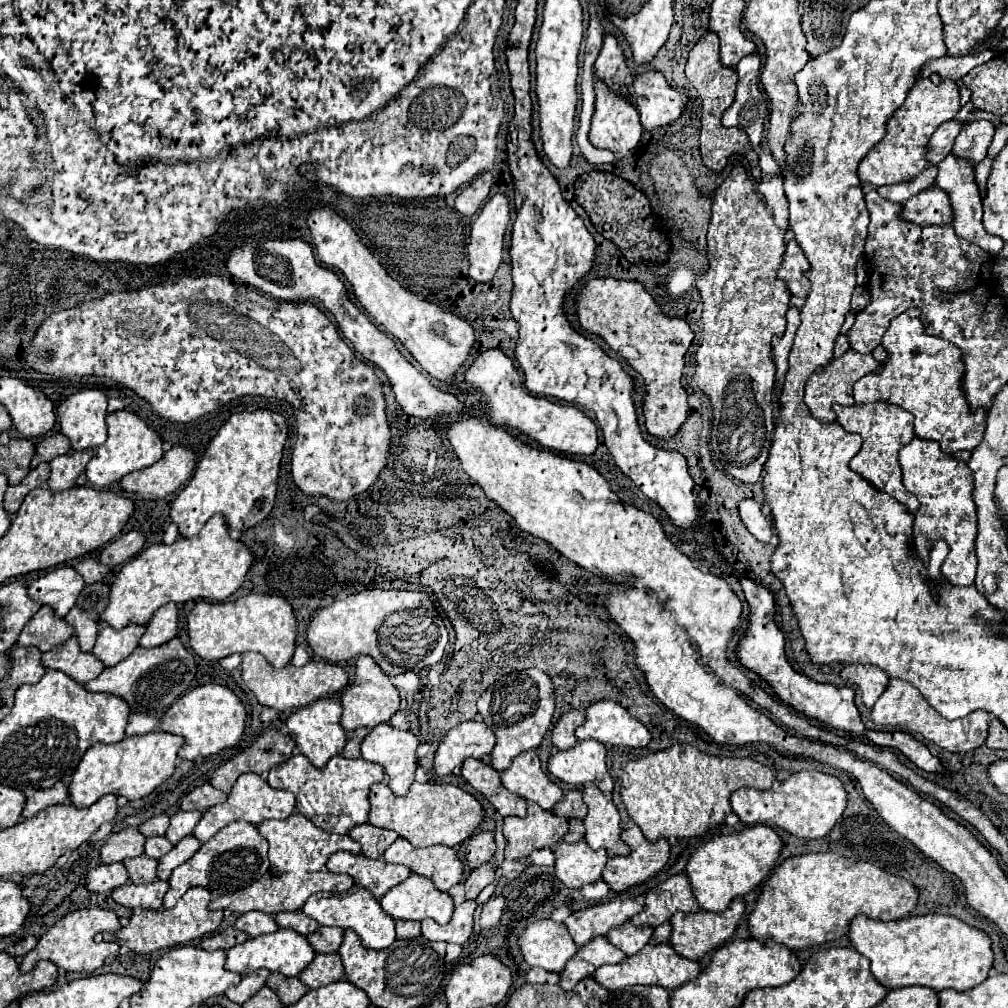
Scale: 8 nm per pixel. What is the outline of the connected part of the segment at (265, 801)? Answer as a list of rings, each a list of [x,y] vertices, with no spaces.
[[[248,772],[248,774],[242,774],[236,780],[236,784],[232,786],[226,802],[216,804],[216,806],[208,808],[202,814],[202,820],[196,824],[196,828],[194,828],[192,834],[204,844],[204,842],[208,842],[212,836],[216,836],[224,826],[228,826],[234,820],[246,820],[246,822],[258,826],[260,822],[270,820],[270,818],[274,818],[274,820],[286,820],[294,812],[294,808],[296,808],[296,804],[294,804],[294,796],[290,792],[286,792],[286,790],[274,790],[258,774]]]

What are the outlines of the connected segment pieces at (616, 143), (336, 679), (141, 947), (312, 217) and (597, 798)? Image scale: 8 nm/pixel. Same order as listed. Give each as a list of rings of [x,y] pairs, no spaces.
[[[598,80],[594,84],[594,92],[596,92],[596,108],[594,108],[588,140],[592,146],[610,150],[610,152],[614,152],[616,160],[622,160],[630,150],[634,150],[638,146],[642,130],[644,130],[636,116],[636,108],[632,108],[632,104],[628,104],[628,100],[620,100],[620,96],[616,96],[616,92],[608,92],[608,88],[604,88],[604,84],[598,84]]]
[[[246,652],[246,654],[242,654],[242,680],[254,692],[256,700],[262,706],[270,706],[270,708],[276,708],[278,712],[284,712],[284,710],[308,706],[314,700],[318,700],[322,694],[340,692],[348,684],[348,674],[340,666],[328,664],[324,660],[318,660],[318,662],[310,660],[308,664],[304,664],[300,668],[296,668],[292,664],[288,664],[284,668],[272,668],[264,660],[264,656],[260,656],[256,652]]]
[[[190,888],[174,908],[166,910],[134,910],[130,924],[120,928],[118,932],[114,932],[116,940],[120,944],[126,944],[132,952],[138,954],[148,954],[160,948],[172,948],[178,944],[186,944],[190,940],[202,938],[206,934],[212,934],[220,922],[222,922],[222,910],[208,910],[208,902],[210,902],[210,892],[206,888]]]
[[[312,208],[306,220],[320,262],[326,266],[334,266],[346,276],[354,290],[354,296],[366,308],[366,312],[378,324],[382,324],[388,334],[402,342],[402,346],[414,356],[422,370],[426,370],[432,378],[438,378],[444,384],[454,384],[458,368],[464,364],[476,342],[474,328],[466,320],[442,310],[440,306],[414,298],[412,292],[408,292],[394,278],[390,278],[384,266],[360,242],[350,224],[340,218],[332,208]]]
[[[584,784],[582,798],[588,806],[584,818],[586,842],[592,850],[608,850],[614,856],[626,856],[628,844],[620,840],[620,814],[610,798],[606,798],[594,784]]]

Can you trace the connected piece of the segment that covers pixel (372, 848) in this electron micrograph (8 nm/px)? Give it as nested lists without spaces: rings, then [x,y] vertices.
[[[362,824],[356,826],[348,832],[348,836],[352,840],[356,840],[362,846],[362,854],[366,858],[382,858],[384,850],[398,838],[396,832],[390,830],[380,830],[380,828],[372,828],[370,824]]]

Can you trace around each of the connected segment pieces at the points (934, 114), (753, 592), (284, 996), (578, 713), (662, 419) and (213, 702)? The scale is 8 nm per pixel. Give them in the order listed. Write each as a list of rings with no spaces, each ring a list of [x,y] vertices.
[[[918,76],[916,84],[910,88],[904,104],[888,118],[886,136],[882,146],[874,146],[858,166],[858,178],[872,186],[884,184],[900,184],[916,178],[922,170],[928,168],[924,160],[928,138],[936,132],[936,128],[948,120],[952,120],[960,110],[958,102],[958,86],[956,82],[944,78],[940,84],[934,84],[930,78]]]
[[[738,576],[738,582],[740,582],[742,592],[746,596],[746,602],[750,606],[748,626],[744,630],[742,640],[738,642],[738,650],[736,650],[738,662],[744,668],[756,672],[764,682],[768,682],[772,686],[774,694],[784,704],[792,706],[796,712],[802,712],[818,722],[830,724],[832,728],[836,728],[840,732],[862,736],[866,732],[866,728],[864,728],[864,724],[860,720],[860,712],[854,704],[854,688],[848,688],[848,686],[838,688],[834,684],[820,684],[820,682],[814,682],[814,680],[806,678],[804,674],[796,672],[788,664],[786,654],[784,654],[784,634],[774,624],[774,596],[772,596],[772,592],[746,576]]]
[[[270,972],[266,986],[272,988],[278,994],[280,1002],[286,1006],[298,1002],[308,990],[298,978],[284,978],[284,974],[276,974],[276,972]]]
[[[570,710],[560,716],[560,720],[552,728],[552,744],[558,750],[568,750],[576,744],[574,730],[584,722],[584,712],[582,710]]]
[[[594,278],[582,284],[576,294],[576,314],[580,326],[600,336],[620,358],[624,358],[642,378],[646,398],[642,400],[644,424],[650,436],[670,440],[686,420],[688,402],[682,388],[684,354],[692,344],[694,332],[682,318],[670,318],[638,282],[616,278]]]
[[[204,684],[186,694],[182,694],[160,718],[158,730],[176,734],[184,738],[184,746],[178,750],[178,756],[184,760],[194,760],[198,756],[212,756],[224,748],[230,748],[240,742],[246,724],[246,710],[238,696],[220,684]]]

